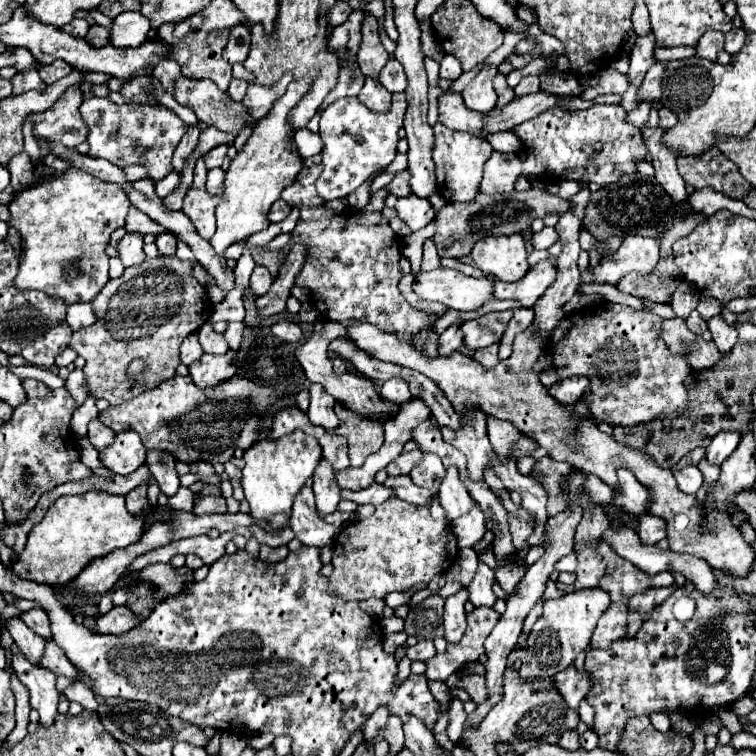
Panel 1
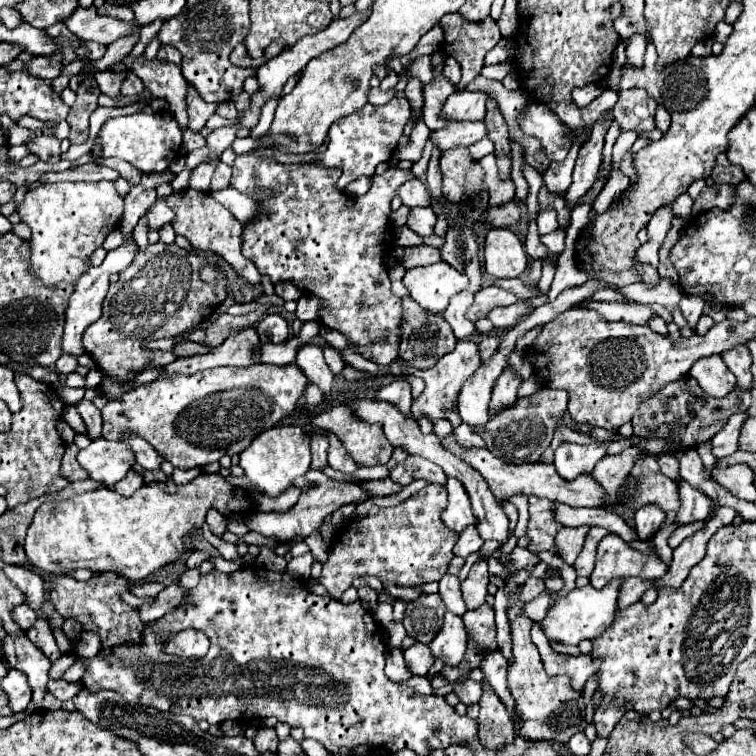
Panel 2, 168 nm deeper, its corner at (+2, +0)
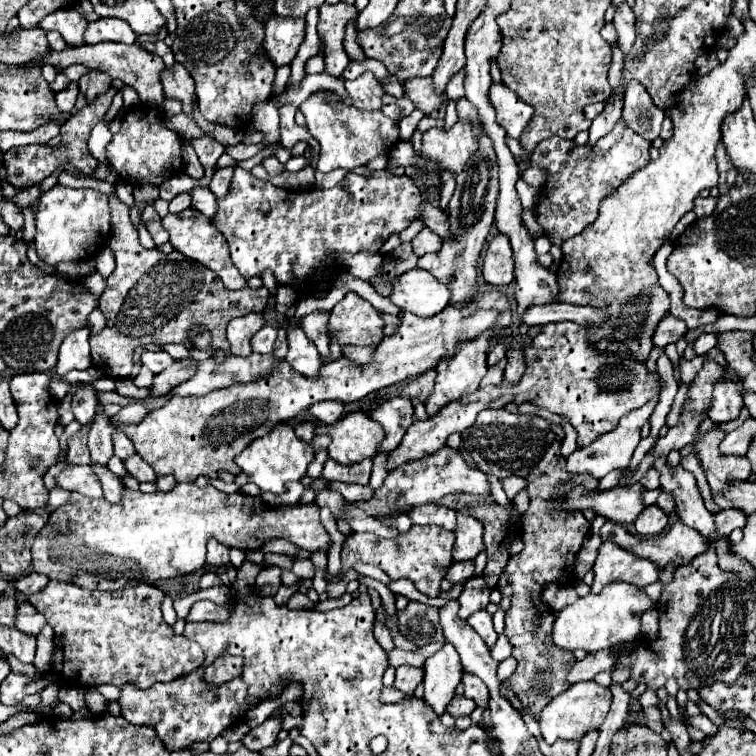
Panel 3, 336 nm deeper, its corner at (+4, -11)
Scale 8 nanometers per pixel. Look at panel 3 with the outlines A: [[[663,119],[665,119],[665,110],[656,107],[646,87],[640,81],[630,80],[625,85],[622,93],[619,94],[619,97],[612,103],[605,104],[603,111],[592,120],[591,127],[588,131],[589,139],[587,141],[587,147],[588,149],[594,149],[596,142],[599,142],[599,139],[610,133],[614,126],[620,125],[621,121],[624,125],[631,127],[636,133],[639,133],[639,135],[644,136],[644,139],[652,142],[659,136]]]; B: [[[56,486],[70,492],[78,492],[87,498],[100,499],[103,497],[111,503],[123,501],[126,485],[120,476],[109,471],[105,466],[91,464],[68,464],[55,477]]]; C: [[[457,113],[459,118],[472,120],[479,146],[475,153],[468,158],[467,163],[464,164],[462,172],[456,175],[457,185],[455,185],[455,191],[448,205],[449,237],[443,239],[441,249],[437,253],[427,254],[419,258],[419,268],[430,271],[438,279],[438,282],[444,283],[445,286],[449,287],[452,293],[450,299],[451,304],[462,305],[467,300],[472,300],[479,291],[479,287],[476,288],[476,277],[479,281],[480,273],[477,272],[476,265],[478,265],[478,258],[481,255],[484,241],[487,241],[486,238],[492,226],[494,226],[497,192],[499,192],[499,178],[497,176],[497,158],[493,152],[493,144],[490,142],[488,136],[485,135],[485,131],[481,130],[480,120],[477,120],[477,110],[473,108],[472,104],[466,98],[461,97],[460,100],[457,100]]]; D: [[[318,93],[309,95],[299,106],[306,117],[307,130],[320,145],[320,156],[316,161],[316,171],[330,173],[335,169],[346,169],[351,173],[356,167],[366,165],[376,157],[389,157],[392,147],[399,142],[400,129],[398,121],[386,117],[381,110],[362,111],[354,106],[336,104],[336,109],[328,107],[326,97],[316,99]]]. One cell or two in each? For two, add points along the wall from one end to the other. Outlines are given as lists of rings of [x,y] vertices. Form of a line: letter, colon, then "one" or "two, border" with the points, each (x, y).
A: two, border (622, 93), (622, 107), (621, 120)
B: two, border (91, 464), (102, 485), (104, 497)
C: one
D: one

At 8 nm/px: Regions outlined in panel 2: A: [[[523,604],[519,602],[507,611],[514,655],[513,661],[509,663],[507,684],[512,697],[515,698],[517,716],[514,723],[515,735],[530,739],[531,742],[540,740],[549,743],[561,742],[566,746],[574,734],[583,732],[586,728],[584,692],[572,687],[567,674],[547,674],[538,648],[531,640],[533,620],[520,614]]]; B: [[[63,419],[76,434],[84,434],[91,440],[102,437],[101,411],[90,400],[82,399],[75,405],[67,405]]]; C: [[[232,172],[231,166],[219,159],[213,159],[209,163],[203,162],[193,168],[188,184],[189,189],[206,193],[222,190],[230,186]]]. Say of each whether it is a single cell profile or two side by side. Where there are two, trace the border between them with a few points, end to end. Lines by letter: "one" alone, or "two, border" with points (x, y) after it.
A: one
B: two, border (75, 405), (75, 410), (82, 418), (88, 435)
C: two, border (219, 161), (210, 178), (210, 190)

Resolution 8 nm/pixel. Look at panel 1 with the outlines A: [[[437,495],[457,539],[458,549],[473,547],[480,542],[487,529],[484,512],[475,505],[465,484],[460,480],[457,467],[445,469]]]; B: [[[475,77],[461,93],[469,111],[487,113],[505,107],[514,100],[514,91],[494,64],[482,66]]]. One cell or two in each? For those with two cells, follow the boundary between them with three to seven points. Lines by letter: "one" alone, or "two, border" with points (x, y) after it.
A: two, border (475, 506), (462, 515), (450, 522)
B: two, border (498, 73), (492, 80), (493, 90), (496, 94), (495, 108)

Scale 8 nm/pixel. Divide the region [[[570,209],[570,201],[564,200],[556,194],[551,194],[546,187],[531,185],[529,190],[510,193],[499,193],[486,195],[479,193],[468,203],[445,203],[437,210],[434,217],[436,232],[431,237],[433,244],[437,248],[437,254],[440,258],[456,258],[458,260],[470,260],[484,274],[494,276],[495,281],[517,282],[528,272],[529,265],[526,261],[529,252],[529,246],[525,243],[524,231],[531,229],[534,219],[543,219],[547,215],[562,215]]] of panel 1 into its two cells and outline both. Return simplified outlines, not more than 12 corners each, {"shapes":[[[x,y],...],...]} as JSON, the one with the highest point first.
{"shapes":[[[546,187],[445,203],[431,237],[440,258],[468,260],[488,236],[531,229],[570,201]],[[524,235],[476,242],[470,262],[495,281],[528,272]]]}

